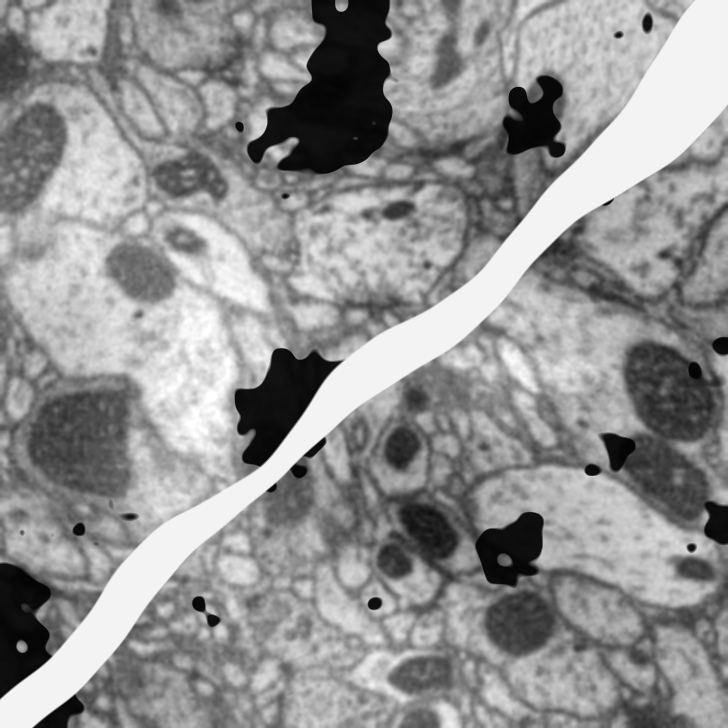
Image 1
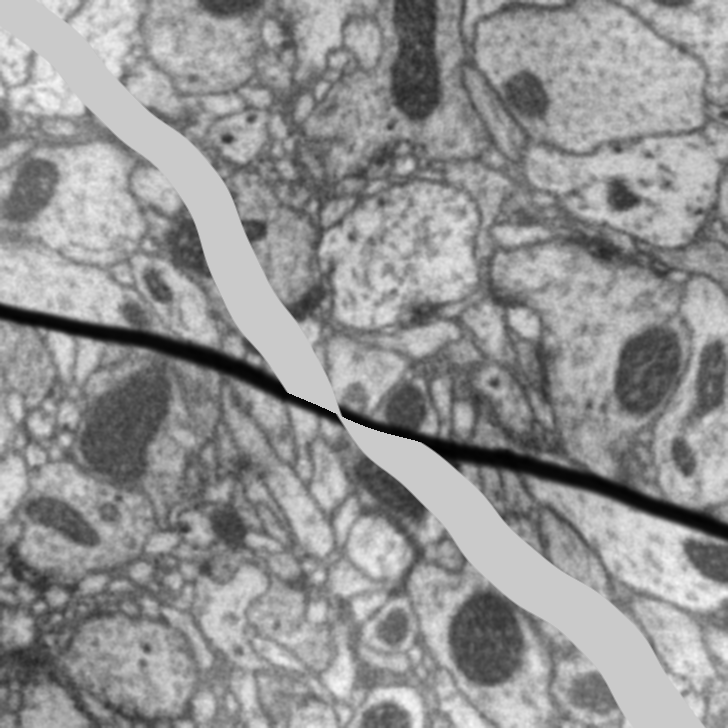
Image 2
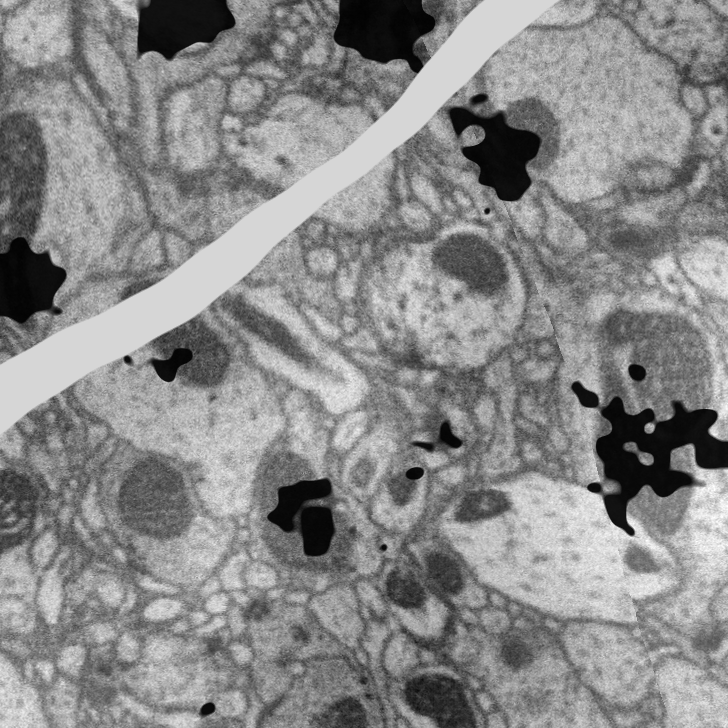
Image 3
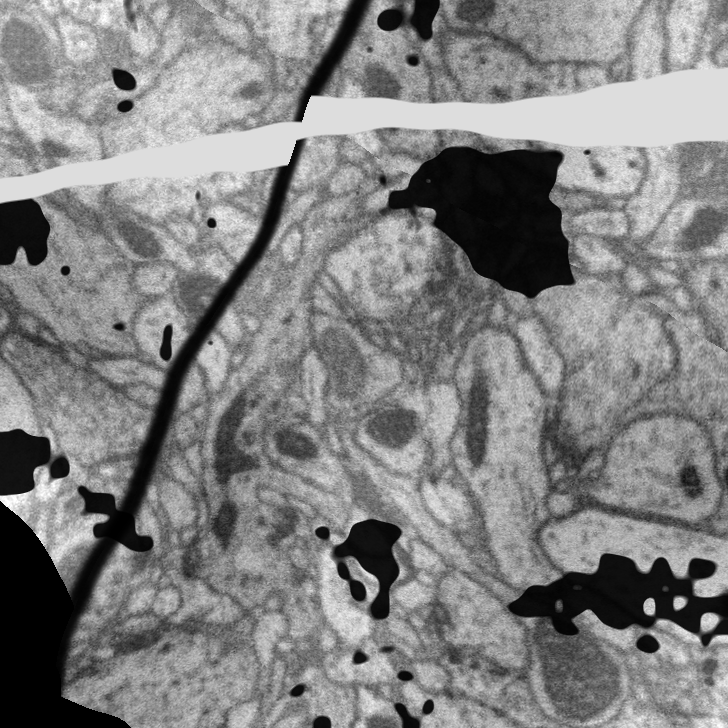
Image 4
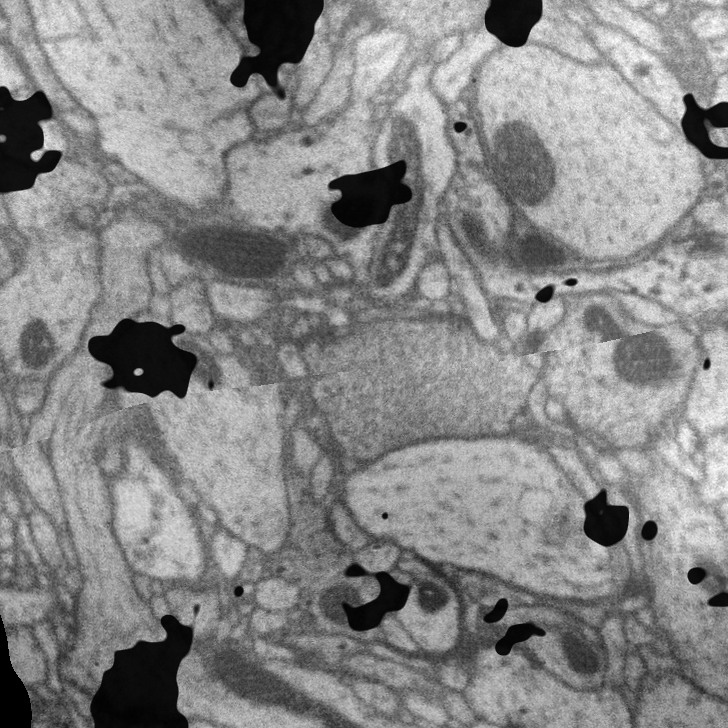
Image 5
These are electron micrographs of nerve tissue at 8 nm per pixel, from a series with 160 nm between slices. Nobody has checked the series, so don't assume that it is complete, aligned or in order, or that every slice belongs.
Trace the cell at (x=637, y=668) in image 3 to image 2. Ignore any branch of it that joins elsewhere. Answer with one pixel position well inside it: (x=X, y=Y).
(x=563, y=547)

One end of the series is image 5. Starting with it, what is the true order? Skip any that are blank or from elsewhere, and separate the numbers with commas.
5, 3, 1, 2, 4

